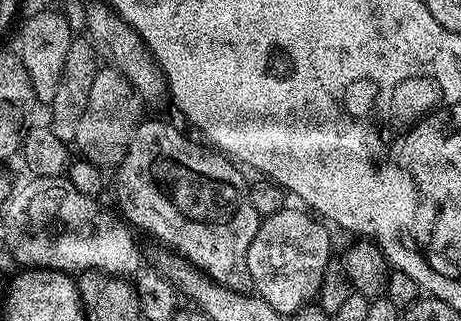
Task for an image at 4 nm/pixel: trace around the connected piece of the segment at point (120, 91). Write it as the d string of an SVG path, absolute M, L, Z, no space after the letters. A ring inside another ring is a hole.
M103 69L96 74L91 90L91 99L85 105L85 113L75 126L74 146L92 163L95 169L101 167L118 168L120 161L129 149L129 141L133 141L133 133L139 128L141 114L139 115L140 96L132 87L132 83L119 71Z

